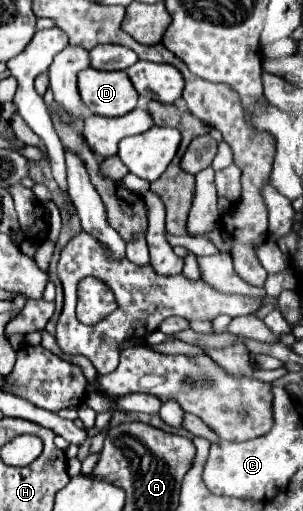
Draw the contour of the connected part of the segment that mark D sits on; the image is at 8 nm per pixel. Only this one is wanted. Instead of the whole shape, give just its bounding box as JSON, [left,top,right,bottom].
[78,68,138,116]

